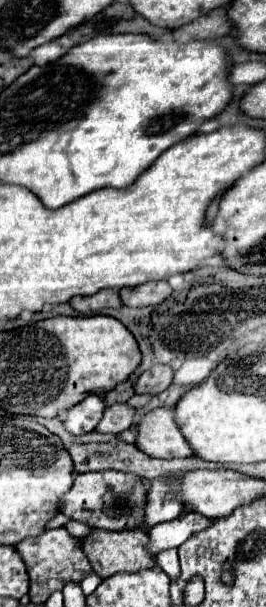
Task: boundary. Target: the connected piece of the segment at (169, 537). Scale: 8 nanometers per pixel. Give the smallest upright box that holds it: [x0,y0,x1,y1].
[148,512,214,554]

